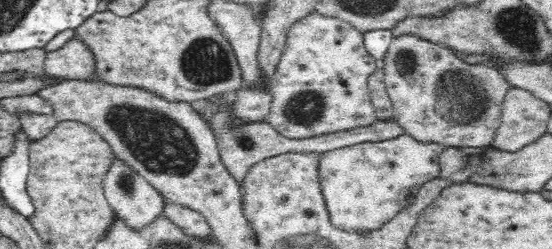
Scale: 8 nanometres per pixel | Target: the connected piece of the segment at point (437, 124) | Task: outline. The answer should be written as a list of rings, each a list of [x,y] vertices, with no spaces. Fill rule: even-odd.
[[[413,34],[392,39],[384,57],[383,78],[391,98],[393,117],[408,136],[421,143],[443,146],[491,145],[501,123],[502,103],[511,88],[493,67],[469,64],[451,48]]]

